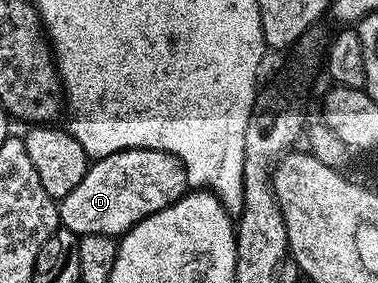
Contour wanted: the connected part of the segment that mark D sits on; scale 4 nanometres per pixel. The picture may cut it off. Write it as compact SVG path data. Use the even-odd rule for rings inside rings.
M147 148L108 152L104 158L91 163L84 178L80 178L80 183L61 200L58 206L58 219L61 227L72 230L80 238L88 234L104 234L118 238L144 218L164 210L169 204L176 203L181 196L186 195L187 191L186 167L169 152Z

